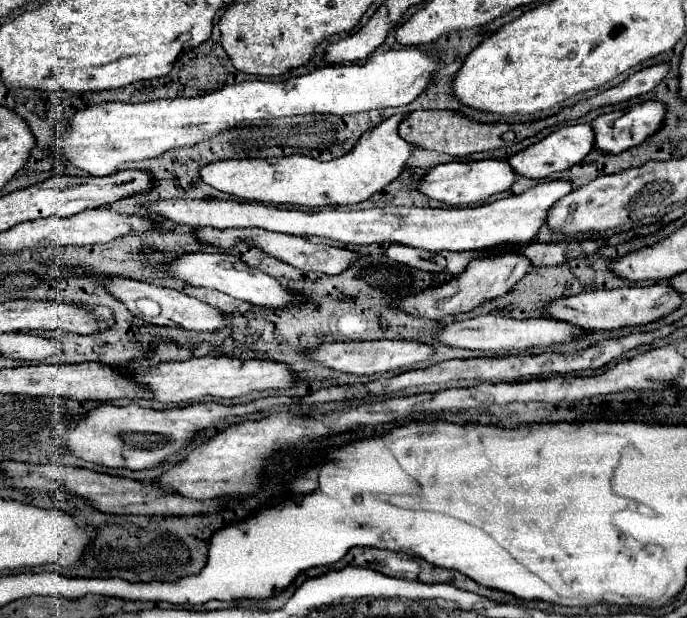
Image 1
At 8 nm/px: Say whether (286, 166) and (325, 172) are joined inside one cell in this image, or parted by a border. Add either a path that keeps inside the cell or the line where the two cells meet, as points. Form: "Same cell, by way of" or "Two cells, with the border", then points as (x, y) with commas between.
Same cell, by way of (305, 175)

